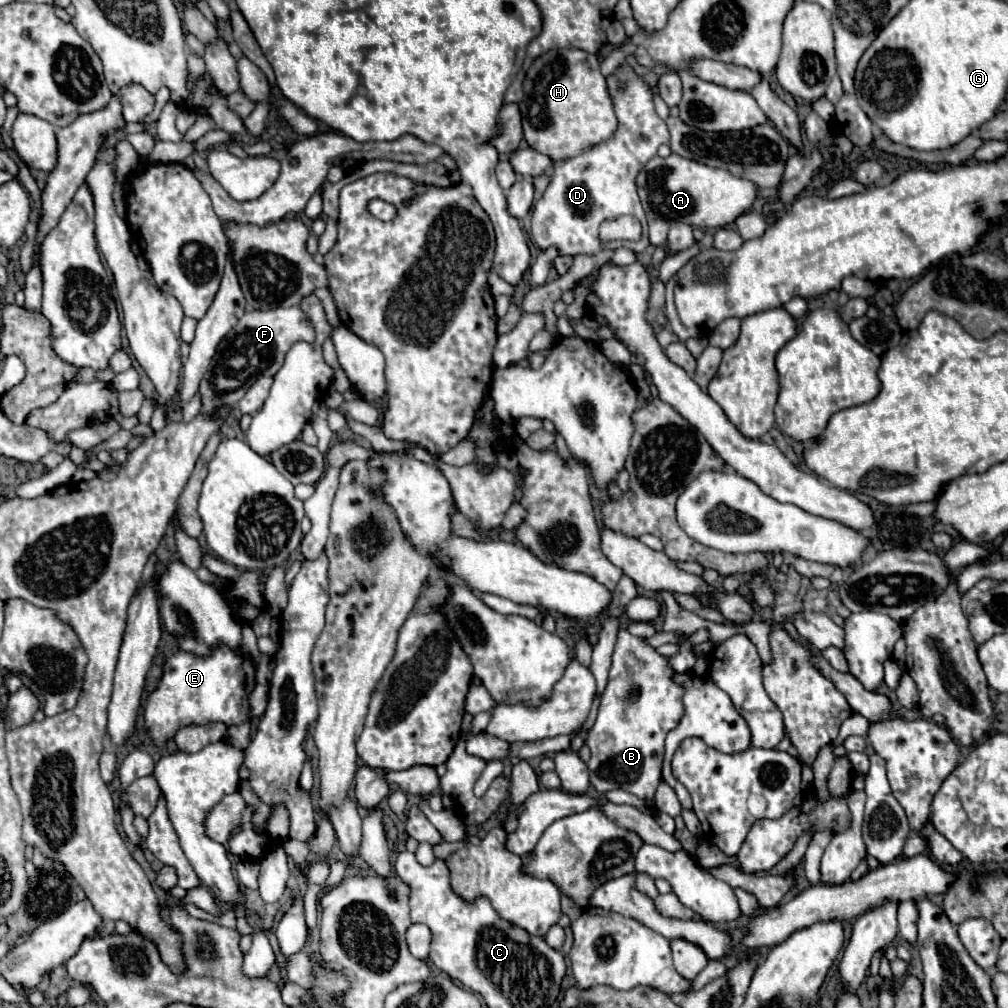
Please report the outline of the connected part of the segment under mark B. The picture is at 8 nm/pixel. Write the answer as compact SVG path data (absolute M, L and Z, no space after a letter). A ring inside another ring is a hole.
M620 629L612 655L608 687L602 695L598 717L588 733L586 745L592 751L588 761L590 785L598 791L626 789L640 799L652 799L662 781L664 739L682 717L682 687L672 681L666 657L658 655L644 639Z

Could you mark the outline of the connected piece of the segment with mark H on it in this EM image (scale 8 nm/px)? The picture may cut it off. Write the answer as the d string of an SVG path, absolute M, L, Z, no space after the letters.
M582 49L546 51L540 57L536 57L534 63L530 65L522 87L524 87L524 97L518 103L518 107L522 113L524 139L534 151L548 155L554 163L578 155L578 151L584 151L586 147L592 147L594 143L608 139L616 131L618 121L612 109L612 99L608 97L606 91L606 79L600 71L598 57L592 53L586 53Z

